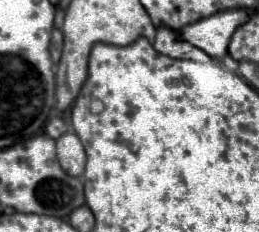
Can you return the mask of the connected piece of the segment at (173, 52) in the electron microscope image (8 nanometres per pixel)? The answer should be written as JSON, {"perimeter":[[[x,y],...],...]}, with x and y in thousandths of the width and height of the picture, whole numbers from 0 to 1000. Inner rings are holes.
{"perimeter":[[[641,116],[610,125],[595,211],[625,237],[664,246],[664,254],[734,254],[734,263],[764,263],[764,272],[811,263],[811,246],[780,211],[757,211],[749,194],[734,194],[718,177],[687,177],[687,142],[656,134]]]}

